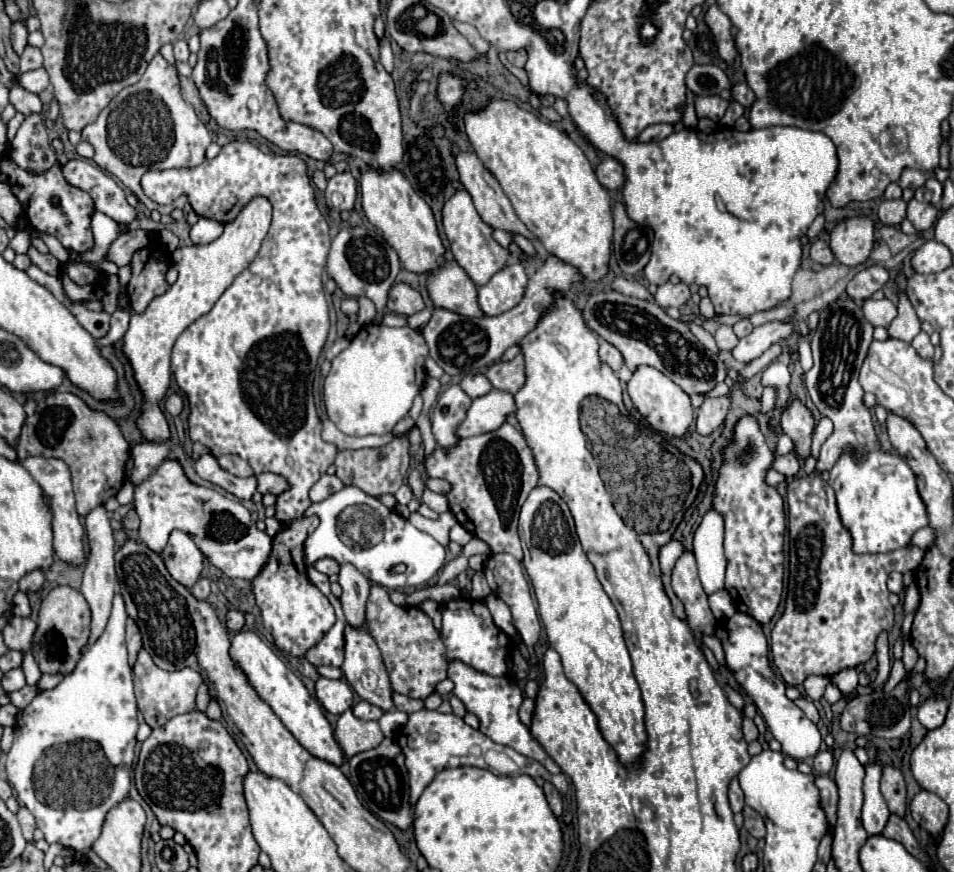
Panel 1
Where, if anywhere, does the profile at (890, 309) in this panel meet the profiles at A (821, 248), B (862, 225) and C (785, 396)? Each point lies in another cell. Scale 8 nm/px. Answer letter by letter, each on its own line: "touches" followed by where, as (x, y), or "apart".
A: apart
B: apart
C: apart

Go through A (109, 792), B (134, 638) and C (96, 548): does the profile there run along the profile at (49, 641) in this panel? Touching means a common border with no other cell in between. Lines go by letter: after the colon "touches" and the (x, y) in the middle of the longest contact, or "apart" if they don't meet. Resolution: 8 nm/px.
A: touches (78, 662)
B: apart
C: touches (90, 613)

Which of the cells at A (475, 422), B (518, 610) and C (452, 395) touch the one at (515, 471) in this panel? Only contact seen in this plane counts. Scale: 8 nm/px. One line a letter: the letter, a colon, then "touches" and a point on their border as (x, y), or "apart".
A: touches (482, 433)
B: touches (506, 553)
C: touches (448, 447)

